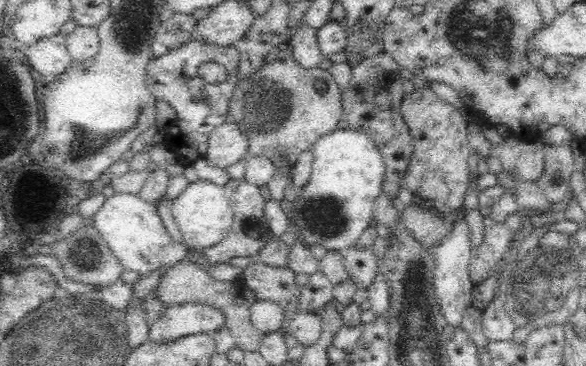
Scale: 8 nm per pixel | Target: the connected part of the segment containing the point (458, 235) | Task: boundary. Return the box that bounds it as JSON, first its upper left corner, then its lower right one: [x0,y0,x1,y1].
[430,213,475,327]

